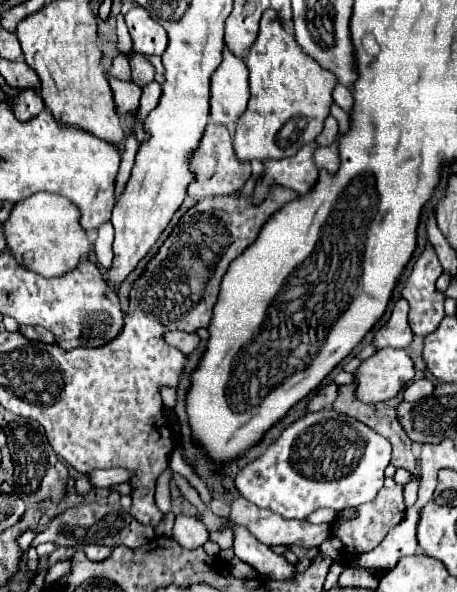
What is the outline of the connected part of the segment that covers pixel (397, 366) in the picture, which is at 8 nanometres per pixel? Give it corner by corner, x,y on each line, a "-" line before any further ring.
380,349
356,369
356,395
364,403
394,399
414,379
414,363
404,349

